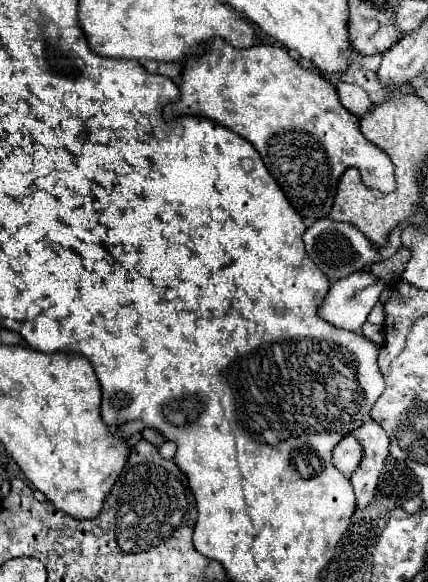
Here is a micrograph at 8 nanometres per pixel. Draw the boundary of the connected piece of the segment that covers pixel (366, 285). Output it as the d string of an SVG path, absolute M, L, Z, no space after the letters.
M356 271L356 273L348 275L348 277L344 277L344 279L336 281L328 289L322 305L318 307L318 315L324 321L328 321L330 325L338 327L338 329L346 329L346 331L354 331L356 333L366 323L366 317L372 311L372 307L378 303L380 293L384 291L384 287L386 287L386 283L380 281L380 279L376 279L372 273L368 273L368 271Z

